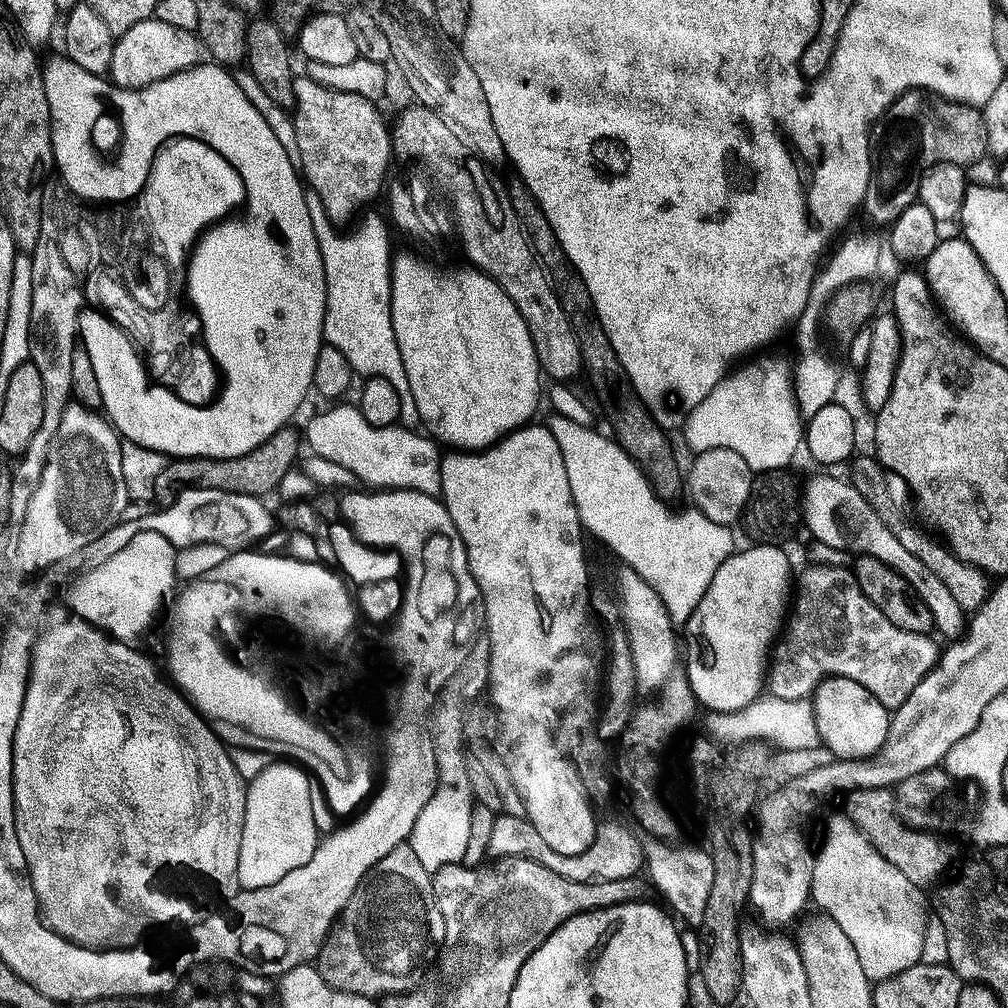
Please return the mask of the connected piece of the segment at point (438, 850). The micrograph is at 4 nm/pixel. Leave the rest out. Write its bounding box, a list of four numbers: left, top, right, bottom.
[409,760,475,873]

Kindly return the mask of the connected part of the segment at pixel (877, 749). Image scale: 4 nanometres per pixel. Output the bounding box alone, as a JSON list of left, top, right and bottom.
[814,676,890,762]

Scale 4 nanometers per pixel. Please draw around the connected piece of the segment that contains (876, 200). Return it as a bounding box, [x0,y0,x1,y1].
[862,90,989,225]

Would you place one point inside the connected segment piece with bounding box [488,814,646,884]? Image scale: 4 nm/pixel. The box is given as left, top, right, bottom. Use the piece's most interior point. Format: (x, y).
(617, 853)

